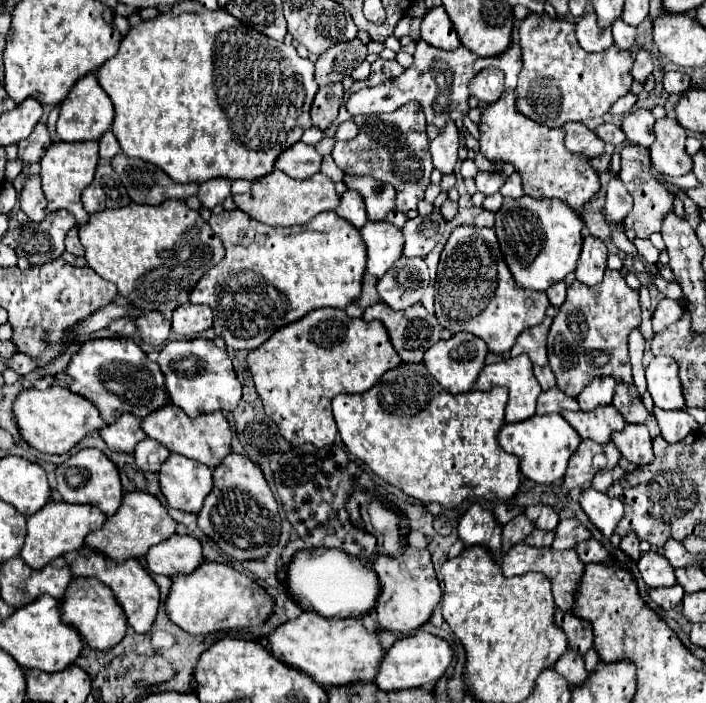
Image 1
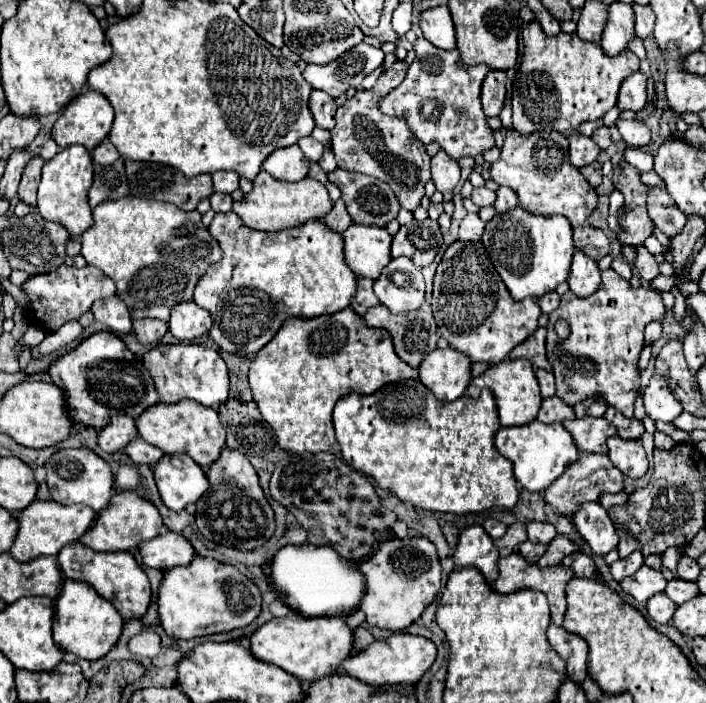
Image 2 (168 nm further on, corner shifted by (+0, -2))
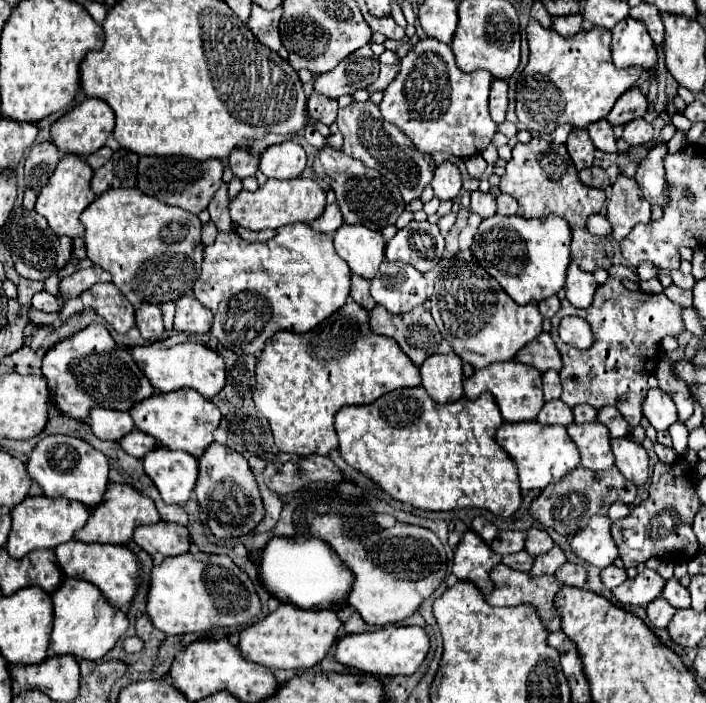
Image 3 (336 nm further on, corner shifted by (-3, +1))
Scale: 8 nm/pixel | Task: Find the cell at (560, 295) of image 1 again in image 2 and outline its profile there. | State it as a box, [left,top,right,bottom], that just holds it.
[539,290,559,314]

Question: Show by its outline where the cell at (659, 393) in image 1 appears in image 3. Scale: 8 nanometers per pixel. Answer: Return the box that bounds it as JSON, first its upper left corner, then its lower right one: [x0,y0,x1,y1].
[642,389,676,431]

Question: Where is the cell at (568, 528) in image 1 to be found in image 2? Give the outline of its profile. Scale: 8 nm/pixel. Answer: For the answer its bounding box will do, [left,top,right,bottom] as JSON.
[537,534,579,566]

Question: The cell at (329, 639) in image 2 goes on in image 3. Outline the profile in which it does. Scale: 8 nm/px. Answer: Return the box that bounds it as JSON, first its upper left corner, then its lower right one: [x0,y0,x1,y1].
[238,603,342,669]

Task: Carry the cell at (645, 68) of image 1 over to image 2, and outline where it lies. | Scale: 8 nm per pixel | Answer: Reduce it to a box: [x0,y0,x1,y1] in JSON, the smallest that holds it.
[617,70,647,110]

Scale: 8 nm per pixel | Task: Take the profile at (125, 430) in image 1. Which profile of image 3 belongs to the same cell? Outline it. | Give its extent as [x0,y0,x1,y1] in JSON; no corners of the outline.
[90,409,134,441]

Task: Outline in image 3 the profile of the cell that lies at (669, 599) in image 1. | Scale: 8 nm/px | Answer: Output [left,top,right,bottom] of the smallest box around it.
[646,597,676,629]

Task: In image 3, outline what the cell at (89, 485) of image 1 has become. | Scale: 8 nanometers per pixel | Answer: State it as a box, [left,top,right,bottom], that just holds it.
[26,435,108,507]

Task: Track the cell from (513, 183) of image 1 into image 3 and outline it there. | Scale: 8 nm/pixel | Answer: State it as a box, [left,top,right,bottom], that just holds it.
[498,195,518,215]

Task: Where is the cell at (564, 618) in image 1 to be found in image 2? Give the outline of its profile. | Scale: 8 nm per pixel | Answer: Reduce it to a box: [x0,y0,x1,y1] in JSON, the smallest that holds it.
[547,624,587,682]

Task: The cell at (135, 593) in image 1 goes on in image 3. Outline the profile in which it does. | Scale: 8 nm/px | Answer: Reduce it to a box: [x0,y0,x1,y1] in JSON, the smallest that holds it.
[54,541,140,607]

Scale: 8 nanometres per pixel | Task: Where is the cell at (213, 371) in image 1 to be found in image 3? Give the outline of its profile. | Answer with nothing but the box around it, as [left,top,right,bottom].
[132,333,226,399]

